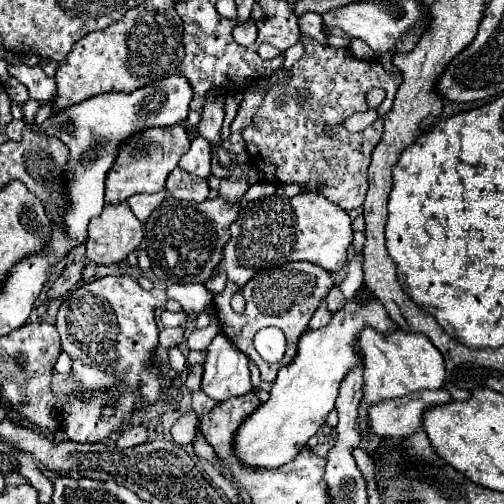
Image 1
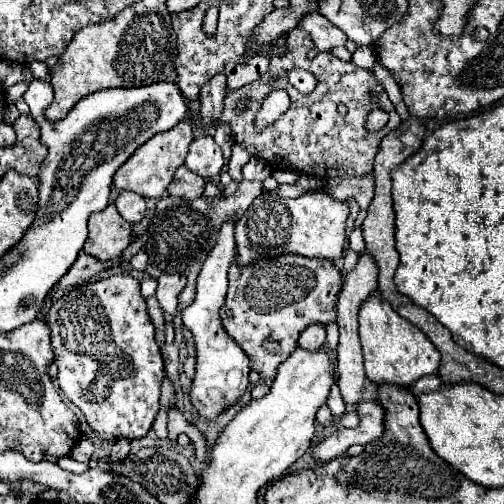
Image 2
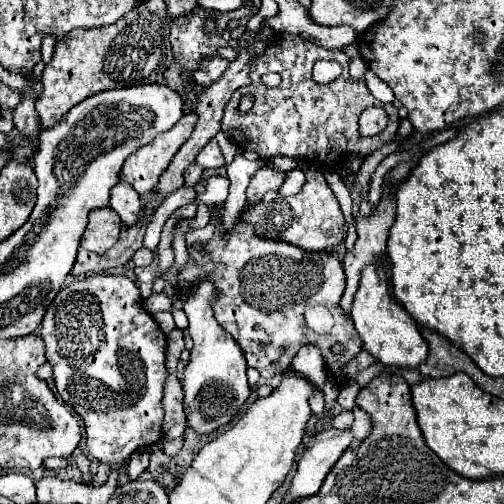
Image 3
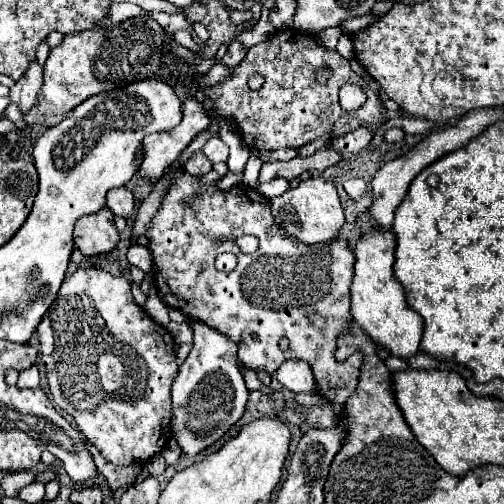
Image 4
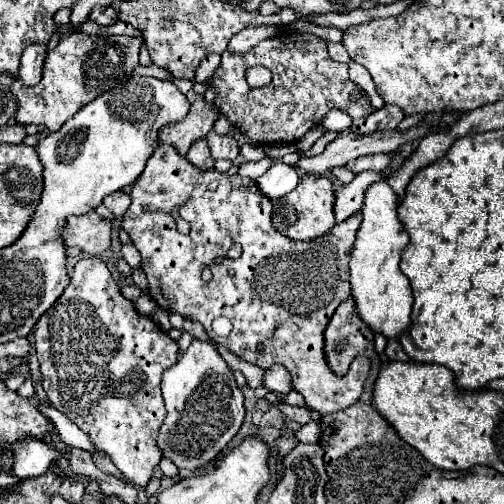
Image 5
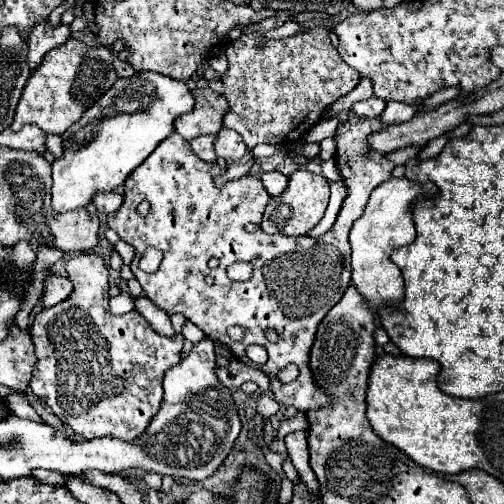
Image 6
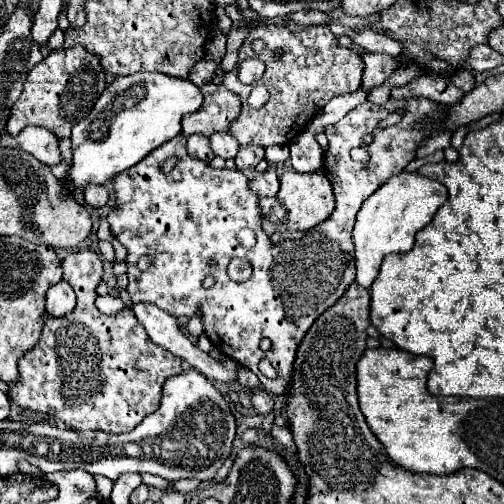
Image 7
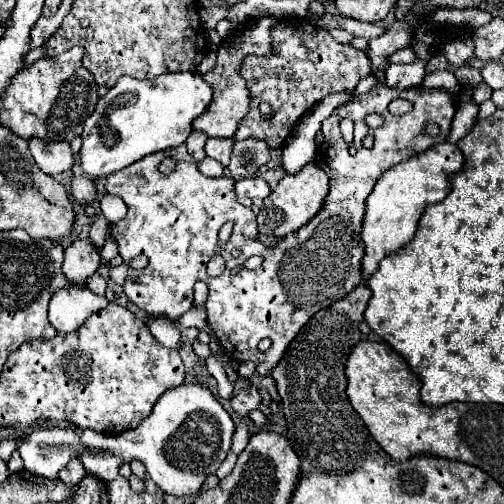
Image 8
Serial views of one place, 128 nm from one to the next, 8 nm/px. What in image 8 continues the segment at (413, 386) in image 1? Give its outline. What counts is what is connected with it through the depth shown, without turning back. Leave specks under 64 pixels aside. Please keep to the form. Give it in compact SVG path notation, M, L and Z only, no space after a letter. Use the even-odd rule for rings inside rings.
M442 142L428 148L424 154L414 156L412 160L406 160L404 164L398 164L396 168L390 168L388 172L380 176L380 180L376 182L374 190L370 192L366 200L366 214L362 222L364 278L370 278L378 270L378 264L384 256L402 250L414 240L420 216L430 204L436 204L448 196L450 192L448 176L460 170L462 164L464 164L464 156L456 148L456 144Z

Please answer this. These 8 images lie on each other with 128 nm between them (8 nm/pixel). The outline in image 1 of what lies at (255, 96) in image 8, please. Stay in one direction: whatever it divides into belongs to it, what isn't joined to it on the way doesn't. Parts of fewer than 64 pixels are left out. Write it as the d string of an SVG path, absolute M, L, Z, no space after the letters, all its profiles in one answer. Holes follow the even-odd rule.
M308 36L300 40L306 52L292 66L290 84L272 86L256 110L252 124L242 130L248 160L266 184L302 184L306 192L318 192L350 212L364 204L368 164L384 132L382 114L392 108L394 94L402 84L402 72L386 72L378 58L360 60L348 48L318 44ZM370 88L382 88L386 100L376 108L378 120L364 132L352 134L342 124L348 116L368 110L366 94ZM298 96L306 98L302 106Z

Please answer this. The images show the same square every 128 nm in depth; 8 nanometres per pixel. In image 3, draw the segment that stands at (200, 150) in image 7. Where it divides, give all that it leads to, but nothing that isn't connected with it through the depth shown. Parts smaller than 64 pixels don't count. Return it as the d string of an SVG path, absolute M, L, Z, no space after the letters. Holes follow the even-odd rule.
M190 164L184 172L184 186L196 186L202 178L202 168L198 164Z

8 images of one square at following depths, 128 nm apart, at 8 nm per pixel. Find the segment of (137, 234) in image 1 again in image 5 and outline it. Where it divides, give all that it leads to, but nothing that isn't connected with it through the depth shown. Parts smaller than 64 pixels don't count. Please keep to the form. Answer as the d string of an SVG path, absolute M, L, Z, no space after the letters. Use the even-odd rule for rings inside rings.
M94 210L84 216L70 216L64 228L64 242L90 256L100 256L112 244L112 222Z

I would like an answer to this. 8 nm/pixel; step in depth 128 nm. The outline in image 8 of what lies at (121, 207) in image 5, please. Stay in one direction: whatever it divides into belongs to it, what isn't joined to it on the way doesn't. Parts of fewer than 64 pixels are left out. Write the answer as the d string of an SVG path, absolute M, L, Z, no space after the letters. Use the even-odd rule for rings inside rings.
M76 176L72 178L72 198L80 204L92 204L98 196L98 190L94 182L88 176Z

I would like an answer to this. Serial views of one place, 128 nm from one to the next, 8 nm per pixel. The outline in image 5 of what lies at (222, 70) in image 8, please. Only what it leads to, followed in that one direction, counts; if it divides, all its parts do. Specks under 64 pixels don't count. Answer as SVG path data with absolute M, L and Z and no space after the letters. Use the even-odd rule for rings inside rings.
M190 90L186 98L190 102L190 112L180 122L168 124L160 130L160 142L174 146L182 156L188 152L192 142L204 138L212 130L212 124L216 120L216 110L204 104L202 94Z

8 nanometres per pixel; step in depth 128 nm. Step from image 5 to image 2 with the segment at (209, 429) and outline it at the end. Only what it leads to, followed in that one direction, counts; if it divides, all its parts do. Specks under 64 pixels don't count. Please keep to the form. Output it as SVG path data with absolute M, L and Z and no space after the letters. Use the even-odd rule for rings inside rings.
M224 224L218 236L216 246L208 254L202 272L198 276L198 290L194 302L182 310L184 326L194 334L196 344L196 378L192 380L192 404L204 418L216 418L224 408L236 404L236 400L246 392L248 388L248 356L244 350L226 334L218 310L224 304L226 288L228 288L228 268L236 256L236 244L234 244L234 224Z

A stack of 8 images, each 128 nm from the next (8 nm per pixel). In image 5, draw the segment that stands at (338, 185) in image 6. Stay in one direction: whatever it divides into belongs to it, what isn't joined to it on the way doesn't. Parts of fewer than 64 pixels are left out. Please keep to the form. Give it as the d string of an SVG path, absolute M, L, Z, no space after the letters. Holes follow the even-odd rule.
M360 172L350 184L342 186L342 190L336 192L336 220L338 222L344 222L356 212L360 212L364 192L376 180L382 180L380 172Z

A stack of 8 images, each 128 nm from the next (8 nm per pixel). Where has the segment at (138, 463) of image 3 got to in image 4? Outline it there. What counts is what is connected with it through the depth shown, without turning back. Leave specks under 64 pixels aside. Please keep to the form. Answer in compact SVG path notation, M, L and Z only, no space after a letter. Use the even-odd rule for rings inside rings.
M88 446L88 450L92 452L96 468L106 476L108 488L112 488L112 490L118 490L120 486L132 486L132 484L136 484L136 482L140 482L148 476L148 466L146 464L132 464L132 466L114 468L110 462L106 462L100 456L100 452L94 450L94 446Z

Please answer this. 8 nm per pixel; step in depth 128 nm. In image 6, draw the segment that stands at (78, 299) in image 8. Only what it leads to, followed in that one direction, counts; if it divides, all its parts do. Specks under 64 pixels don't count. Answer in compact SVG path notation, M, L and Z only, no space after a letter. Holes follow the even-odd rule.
M46 272L44 278L44 294L42 294L42 308L50 308L56 306L58 302L66 300L72 292L72 284L68 278L62 278L54 272ZM122 292L120 296L110 298L110 310L112 310L114 314L124 314L124 312L128 312L128 310L134 308L132 302L134 302L134 298L132 298L128 292Z

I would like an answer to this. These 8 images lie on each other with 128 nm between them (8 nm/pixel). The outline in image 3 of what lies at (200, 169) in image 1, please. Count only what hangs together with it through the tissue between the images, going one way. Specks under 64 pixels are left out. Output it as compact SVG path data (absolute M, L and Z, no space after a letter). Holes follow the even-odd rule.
M210 140L200 150L200 154L196 156L196 164L200 164L204 170L208 170L208 168L220 168L224 164L224 158L222 158L222 152L220 152L220 146L216 144L216 140Z

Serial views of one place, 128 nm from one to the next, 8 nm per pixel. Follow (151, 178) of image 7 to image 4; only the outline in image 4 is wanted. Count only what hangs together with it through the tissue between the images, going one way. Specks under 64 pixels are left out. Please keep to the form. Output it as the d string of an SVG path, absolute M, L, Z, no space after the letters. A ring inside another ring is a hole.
M178 172L172 188L168 190L168 198L164 198L162 210L154 216L146 236L150 238L150 252L154 258L154 274L156 274L156 288L164 304L170 308L182 310L186 316L206 322L208 326L216 328L218 332L226 334L238 344L238 358L246 368L264 370L274 374L284 360L290 358L304 358L312 364L318 394L324 396L330 404L344 404L348 396L356 390L362 366L362 354L354 352L346 362L338 364L334 360L334 344L336 338L352 328L350 316L350 286L354 276L354 254L344 240L334 240L328 244L314 244L304 246L294 236L286 234L280 228L272 214L268 200L248 186L234 186L226 192L214 188L214 184L198 184L198 178ZM244 234L254 234L260 240L260 246L254 254L242 254L236 238ZM222 252L232 252L238 256L238 264L234 272L224 274L214 268L214 258ZM316 310L316 314L324 316L324 326L314 328L308 314ZM286 336L290 342L290 350L282 352L278 340Z

